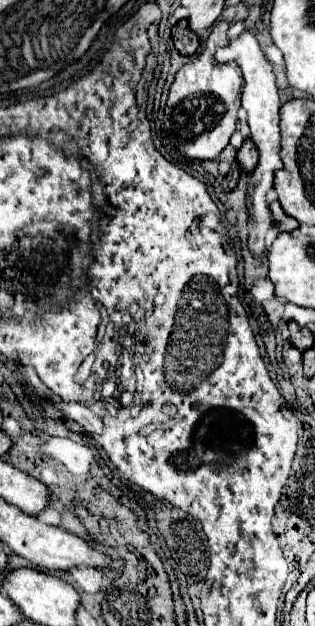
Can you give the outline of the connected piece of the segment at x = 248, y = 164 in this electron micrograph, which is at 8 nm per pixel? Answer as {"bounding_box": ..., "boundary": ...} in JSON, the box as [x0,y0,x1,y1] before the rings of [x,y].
{"bounding_box":[237,140,259,172],"boundary":[[[245,140],[243,146],[239,148],[237,162],[245,172],[253,172],[255,170],[255,166],[259,162],[259,154],[257,154],[257,148],[255,148],[255,144],[251,140]]]}

